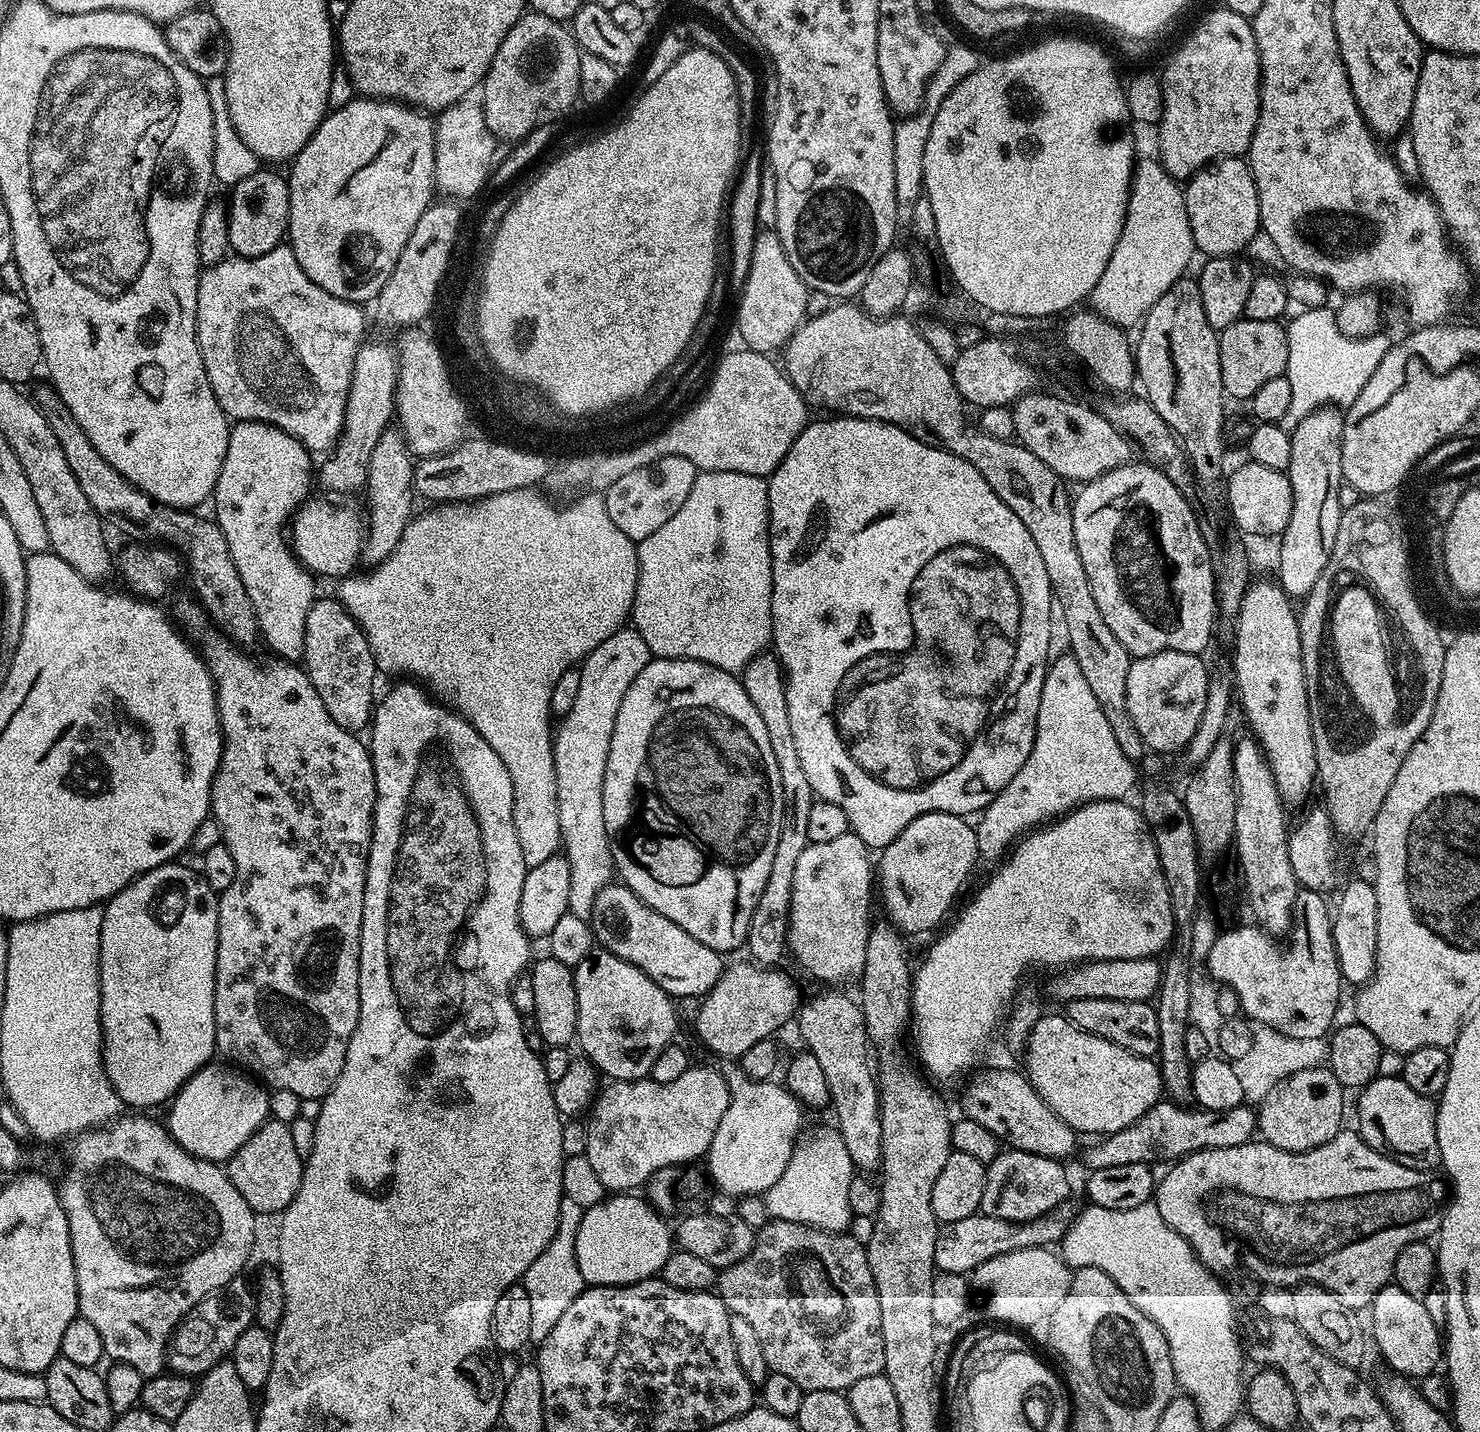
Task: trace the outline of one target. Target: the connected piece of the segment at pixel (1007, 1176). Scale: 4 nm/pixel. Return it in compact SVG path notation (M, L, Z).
M1015 1150L1001 1151L987 1165L980 1212L1013 1224L1037 1220L1069 1199L1068 1176L1064 1173L1064 1167L1061 1161L1038 1154Z

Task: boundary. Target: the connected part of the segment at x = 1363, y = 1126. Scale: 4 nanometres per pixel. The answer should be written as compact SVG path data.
M1377 1075L1366 1087L1359 1089L1356 1100L1355 1127L1360 1137L1378 1154L1407 1168L1431 1173L1441 1167L1436 1133L1437 1105L1429 1097L1414 1094L1399 1076Z

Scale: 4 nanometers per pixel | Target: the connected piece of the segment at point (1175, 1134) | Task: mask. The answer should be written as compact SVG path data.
M1167 1102L1155 1104L1146 1110L1146 1114L1142 1114L1142 1118L1138 1118L1138 1122L1105 1135L1097 1139L1100 1140L1097 1144L1090 1145L1084 1152L1085 1169L1130 1166L1130 1162L1156 1166L1159 1160L1175 1162L1192 1152L1201 1152L1203 1148L1242 1146L1257 1135L1257 1113L1248 1109L1248 1106L1231 1108L1225 1112L1192 1108L1178 1108Z

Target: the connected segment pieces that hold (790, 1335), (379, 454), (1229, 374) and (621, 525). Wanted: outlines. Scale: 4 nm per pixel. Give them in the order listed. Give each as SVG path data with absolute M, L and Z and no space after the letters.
M769 1219L764 1227L756 1232L756 1245L752 1248L752 1253L742 1262L734 1266L723 1269L717 1275L715 1291L721 1300L728 1307L729 1313L733 1316L746 1318L750 1326L754 1326L754 1331L758 1334L758 1339L762 1342L762 1354L766 1354L766 1362L769 1369L778 1374L786 1374L798 1382L798 1386L810 1392L818 1390L830 1390L831 1392L844 1392L858 1378L870 1378L879 1376L884 1372L884 1343L882 1342L882 1310L878 1302L878 1290L870 1270L868 1261L868 1249L863 1243L860 1244L852 1237L852 1234L842 1232L823 1232L820 1228L806 1226L798 1222L786 1222L785 1220Z
M389 426L378 438L378 446L374 446L374 454L370 454L368 463L368 512L366 508L366 535L364 546L360 550L360 560L375 566L387 558L394 550L394 546L402 538L408 521L413 519L412 500L414 492L412 473L414 471L414 457L408 451L408 441L404 433Z
M1243 318L1219 329L1222 386L1229 397L1251 401L1254 390L1260 389L1270 378L1278 378L1288 371L1288 333L1280 320L1254 322Z
M678 456L662 457L660 461L630 474L615 477L607 491L603 493L604 505L610 514L610 522L626 534L626 538L639 542L650 538L658 526L663 526L674 518L678 506L686 502L690 486L694 486L698 471L686 458Z

